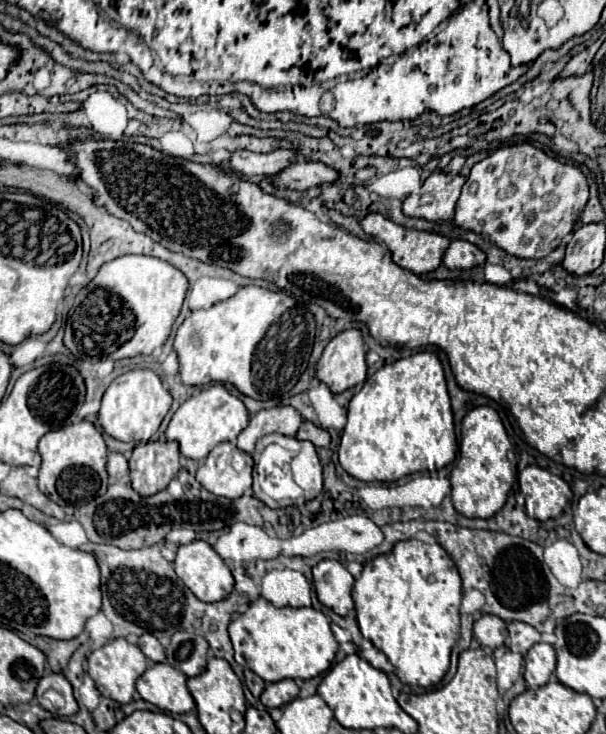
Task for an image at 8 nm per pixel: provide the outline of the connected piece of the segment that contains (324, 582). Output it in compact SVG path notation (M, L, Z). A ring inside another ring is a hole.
M321 560L313 566L313 584L319 602L339 616L353 612L353 582L355 578L337 560Z

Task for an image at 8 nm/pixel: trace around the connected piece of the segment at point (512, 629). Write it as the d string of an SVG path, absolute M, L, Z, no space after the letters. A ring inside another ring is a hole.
M509 622L507 628L509 628L507 646L513 652L525 654L533 644L537 644L541 640L541 634L533 626L529 626L525 622Z

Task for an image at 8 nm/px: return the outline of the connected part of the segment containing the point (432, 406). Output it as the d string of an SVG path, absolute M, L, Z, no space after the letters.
M417 352L379 368L351 398L339 464L363 482L393 482L413 472L443 468L457 456L453 410L443 366L433 352Z

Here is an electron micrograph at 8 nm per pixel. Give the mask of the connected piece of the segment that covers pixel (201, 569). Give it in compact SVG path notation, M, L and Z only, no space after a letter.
M203 540L183 544L175 552L175 572L203 602L217 602L233 590L233 576L223 558Z

